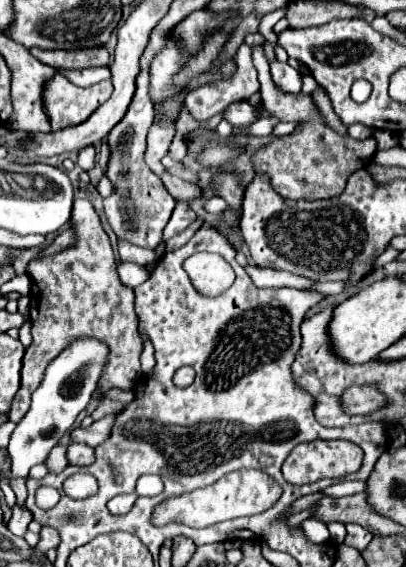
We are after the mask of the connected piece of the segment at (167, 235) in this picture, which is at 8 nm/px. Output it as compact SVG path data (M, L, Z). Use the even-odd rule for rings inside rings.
M177 199L177 205L175 205L175 209L173 209L173 215L171 215L169 223L167 223L165 229L163 229L163 245L159 245L159 249L153 249L153 251L155 251L155 257L161 257L161 255L165 253L165 249L163 249L165 243L167 243L173 235L183 233L195 219L197 219L197 215L195 215L195 211L189 207L189 203L187 203L185 199Z

